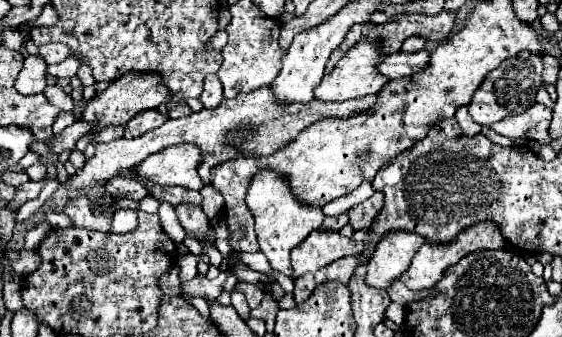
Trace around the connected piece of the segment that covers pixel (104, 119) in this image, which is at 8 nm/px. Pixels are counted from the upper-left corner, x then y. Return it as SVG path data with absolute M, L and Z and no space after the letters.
M126 73L124 77L118 77L106 91L90 99L80 119L84 119L90 125L102 125L102 127L126 125L136 113L142 113L146 109L156 109L158 105L168 103L170 97L172 97L170 89L162 85L162 77L158 77L158 73Z

